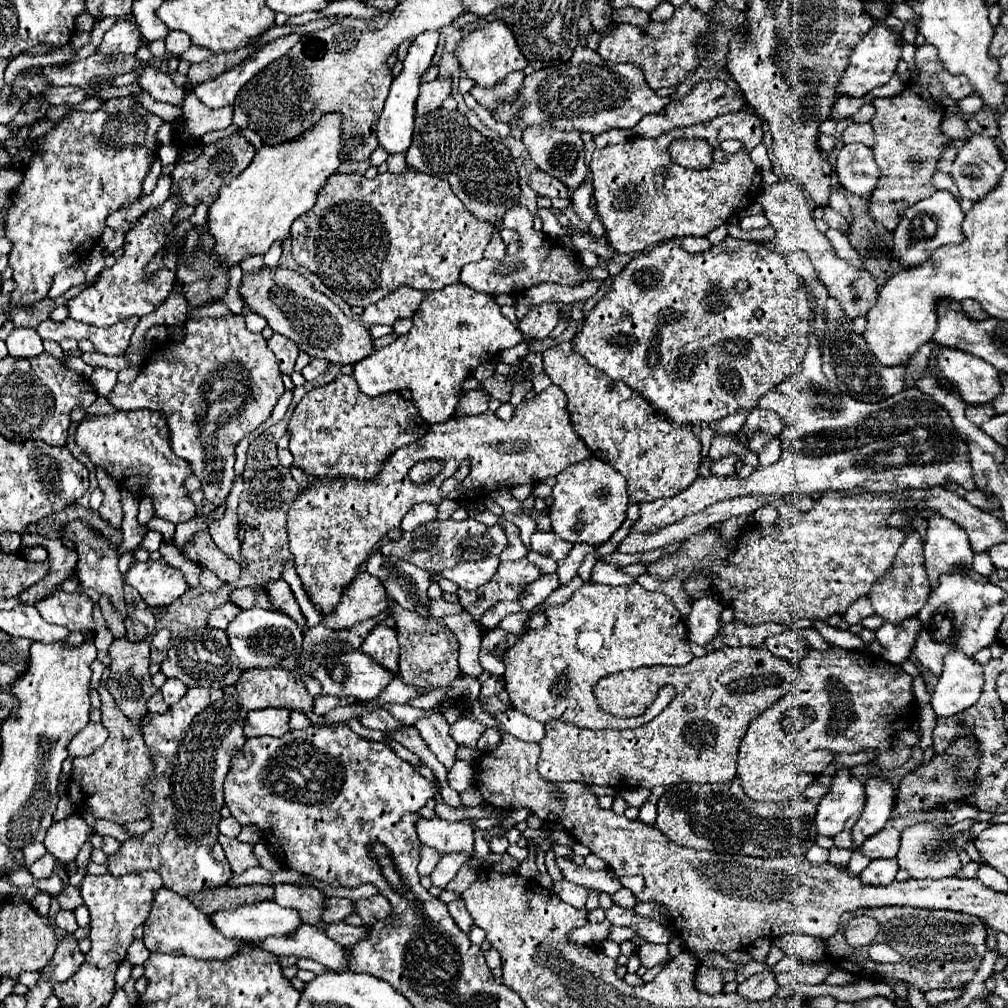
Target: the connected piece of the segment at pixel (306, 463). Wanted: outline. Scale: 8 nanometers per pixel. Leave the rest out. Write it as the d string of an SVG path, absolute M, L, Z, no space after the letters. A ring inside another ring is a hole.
M339 375L335 381L309 391L299 401L297 409L289 419L289 433L291 433L289 451L295 457L293 465L303 469L307 475L315 479L335 479L335 477L353 479L355 477L355 479L371 481L381 471L383 463L393 451L415 443L427 431L429 431L429 423L419 419L419 413L415 411L415 405L411 401L405 401L397 393L387 393L387 395L379 395L377 399L371 399L359 391L353 375Z

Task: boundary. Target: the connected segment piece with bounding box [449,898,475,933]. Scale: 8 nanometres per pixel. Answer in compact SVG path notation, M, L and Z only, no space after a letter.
M461 898L456 899L453 903L449 903L449 913L451 913L451 917L455 919L455 923L459 925L459 929L463 933L469 933L471 927L475 925L473 917L469 915L469 911L467 911L465 903Z

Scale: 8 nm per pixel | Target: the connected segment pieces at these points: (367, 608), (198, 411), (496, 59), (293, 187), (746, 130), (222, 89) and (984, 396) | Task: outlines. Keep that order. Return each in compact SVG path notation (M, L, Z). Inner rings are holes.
M361 571L359 579L355 579L355 583L347 587L347 593L343 593L339 611L335 611L331 619L323 615L323 623L335 631L347 629L359 621L379 615L381 611L385 611L391 605L391 601L393 599L385 591L381 579L369 575L367 571Z
M227 315L217 319L207 317L201 321L189 319L184 328L183 341L167 341L163 347L155 347L153 355L145 359L139 377L131 385L117 383L107 399L121 411L141 407L163 411L171 429L173 451L191 465L193 475L201 481L205 499L219 509L233 485L235 447L271 415L277 399L283 395L281 371L275 363L273 351L267 347L265 337L261 333L251 333L243 323L243 315Z
M493 21L487 27L471 31L467 37L463 37L463 41L457 45L457 57L467 77L471 77L481 87L495 87L509 73L523 71L527 67L527 59L523 59L523 53L519 51L511 29L499 21Z
M323 115L321 123L297 141L281 143L279 147L263 145L243 175L219 189L219 197L207 213L207 231L215 239L209 253L217 263L231 269L251 255L265 255L275 241L289 237L291 223L315 205L319 189L339 167L339 137L339 115Z
M735 111L727 115L719 115L707 123L671 129L655 139L647 137L629 137L627 141L619 145L607 145L603 149L595 149L589 169L593 173L593 187L595 187L595 199L597 199L597 213L607 229L609 245L617 253L635 253L635 251L647 251L651 245L669 241L673 237L705 237L709 231L723 225L733 213L743 211L751 203L757 201L761 191L761 173L753 165L749 153L757 143L761 143L763 131L761 131L761 119L749 111ZM675 139L707 139L707 143L713 147L713 163L707 169L685 169L681 165L675 165L669 155L669 145ZM725 139L737 139L743 143L743 149L739 153L725 153L721 149L721 141Z
M289 33L289 35L277 37L275 41L251 53L241 65L221 73L213 81L205 81L203 85L195 87L195 95L201 99L201 103L205 103L211 109L233 105L237 91L243 87L243 83L247 83L253 75L257 75L259 69L267 67L271 61L285 55L299 39L301 39L301 33Z
M945 347L937 359L937 369L943 379L959 389L961 399L969 405L991 403L1003 391L999 371L987 361L967 355L965 351Z

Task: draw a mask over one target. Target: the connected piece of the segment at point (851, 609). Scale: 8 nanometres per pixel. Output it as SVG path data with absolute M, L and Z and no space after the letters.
M861 597L861 599L857 599L855 603L851 603L851 605L847 607L843 619L851 625L851 623L861 623L865 617L869 617L869 615L873 615L873 613L875 613L875 611L873 611L869 599L867 599L867 597Z

